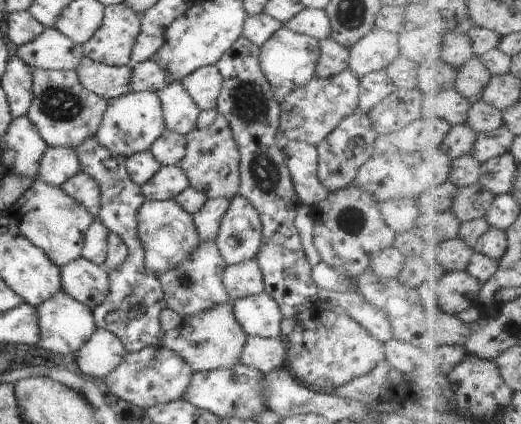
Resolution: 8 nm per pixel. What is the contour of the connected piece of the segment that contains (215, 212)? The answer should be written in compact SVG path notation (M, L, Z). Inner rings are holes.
M225 198L208 199L203 207L193 214L194 224L201 242L215 242L223 215L230 200Z

